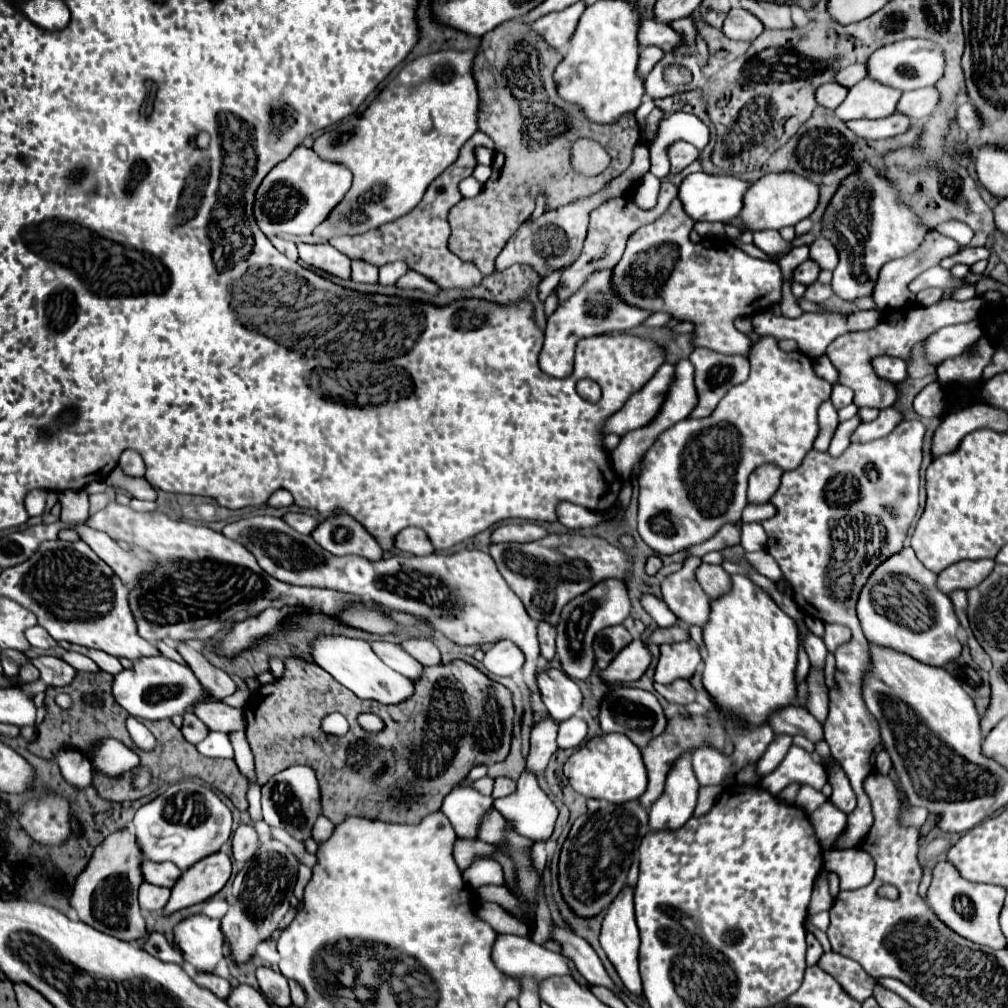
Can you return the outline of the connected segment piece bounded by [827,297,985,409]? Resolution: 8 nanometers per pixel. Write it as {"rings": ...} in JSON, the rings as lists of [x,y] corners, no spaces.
{"rings":[[[981,297],[969,299],[969,301],[953,301],[953,299],[943,299],[939,303],[933,303],[929,307],[923,305],[905,305],[905,307],[897,307],[897,309],[887,309],[881,323],[877,327],[873,327],[871,331],[863,331],[863,333],[847,333],[837,337],[829,347],[827,347],[827,357],[835,363],[837,371],[839,371],[839,383],[851,387],[855,391],[855,399],[853,403],[857,407],[877,407],[877,409],[887,409],[895,403],[897,399],[897,389],[891,381],[879,379],[873,373],[871,367],[871,359],[875,355],[893,355],[893,357],[901,357],[907,359],[909,351],[915,343],[921,343],[925,339],[925,335],[931,335],[933,331],[945,327],[945,325],[953,325],[953,323],[969,323],[975,317],[979,317],[981,309],[983,309],[985,301]]]}

